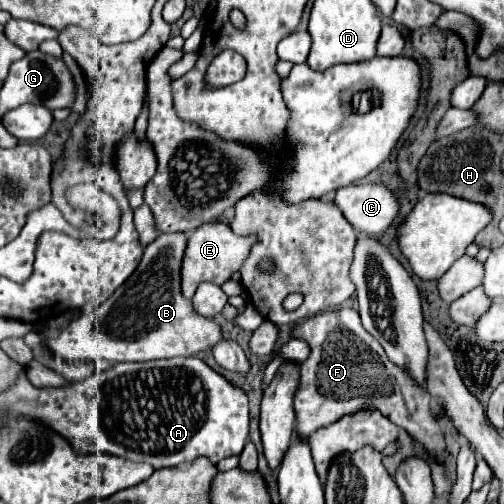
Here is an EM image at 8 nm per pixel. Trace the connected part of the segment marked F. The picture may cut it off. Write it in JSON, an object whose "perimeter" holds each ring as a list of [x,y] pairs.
{"perimeter":[[[353,308],[327,310],[307,318],[291,330],[291,338],[305,340],[311,354],[299,364],[299,386],[293,398],[295,432],[307,438],[321,426],[337,422],[345,414],[375,408],[393,424],[405,428],[427,452],[429,458],[445,462],[445,438],[441,424],[431,416],[429,394],[409,374],[387,360],[381,344],[363,328]]]}

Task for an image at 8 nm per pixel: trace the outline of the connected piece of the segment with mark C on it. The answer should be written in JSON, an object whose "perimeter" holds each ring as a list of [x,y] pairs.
{"perimeter":[[[351,184],[339,188],[333,204],[361,236],[381,234],[399,210],[395,196],[381,184]]]}

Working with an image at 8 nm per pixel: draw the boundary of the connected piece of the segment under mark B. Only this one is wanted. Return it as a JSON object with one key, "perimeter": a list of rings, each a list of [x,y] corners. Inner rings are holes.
{"perimeter":[[[159,234],[155,242],[151,242],[145,252],[139,268],[127,278],[127,284],[119,286],[109,300],[105,300],[95,312],[83,314],[81,318],[67,324],[57,338],[47,338],[45,346],[53,356],[59,356],[67,362],[87,362],[87,360],[107,360],[115,362],[147,362],[157,358],[175,358],[175,356],[193,356],[201,350],[211,350],[215,340],[221,340],[221,328],[209,320],[195,316],[191,308],[191,300],[183,300],[179,292],[179,262],[185,252],[185,234]]]}

